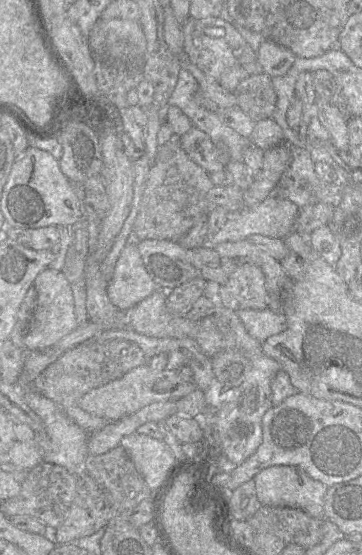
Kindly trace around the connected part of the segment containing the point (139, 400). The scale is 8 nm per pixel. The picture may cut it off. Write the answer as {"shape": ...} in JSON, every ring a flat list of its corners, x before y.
{"shape":[[143,364,122,377,87,392,79,401,79,407,89,414,116,421,152,403,178,400,191,393,195,388,194,381,185,381,179,376,176,369,157,370,148,364]]}

